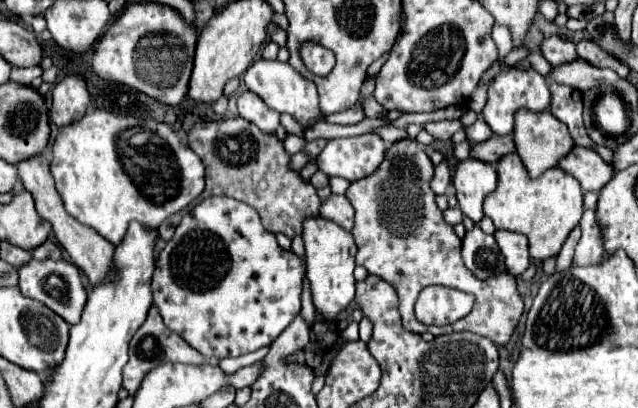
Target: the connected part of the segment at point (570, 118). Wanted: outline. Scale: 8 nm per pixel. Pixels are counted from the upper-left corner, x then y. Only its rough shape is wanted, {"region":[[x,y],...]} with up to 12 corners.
{"region":[[549,84],[551,114],[569,126],[575,144],[611,164],[613,150],[585,132],[581,92]]}

